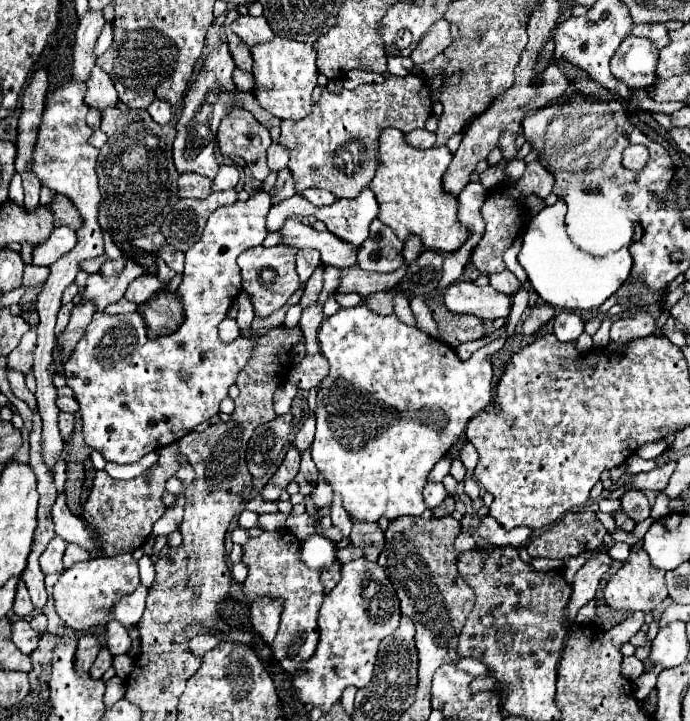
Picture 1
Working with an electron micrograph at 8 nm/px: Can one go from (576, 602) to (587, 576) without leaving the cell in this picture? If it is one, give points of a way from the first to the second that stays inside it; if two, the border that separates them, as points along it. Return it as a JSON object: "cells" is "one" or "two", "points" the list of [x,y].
{"cells":"one","points":[[589,590]]}

